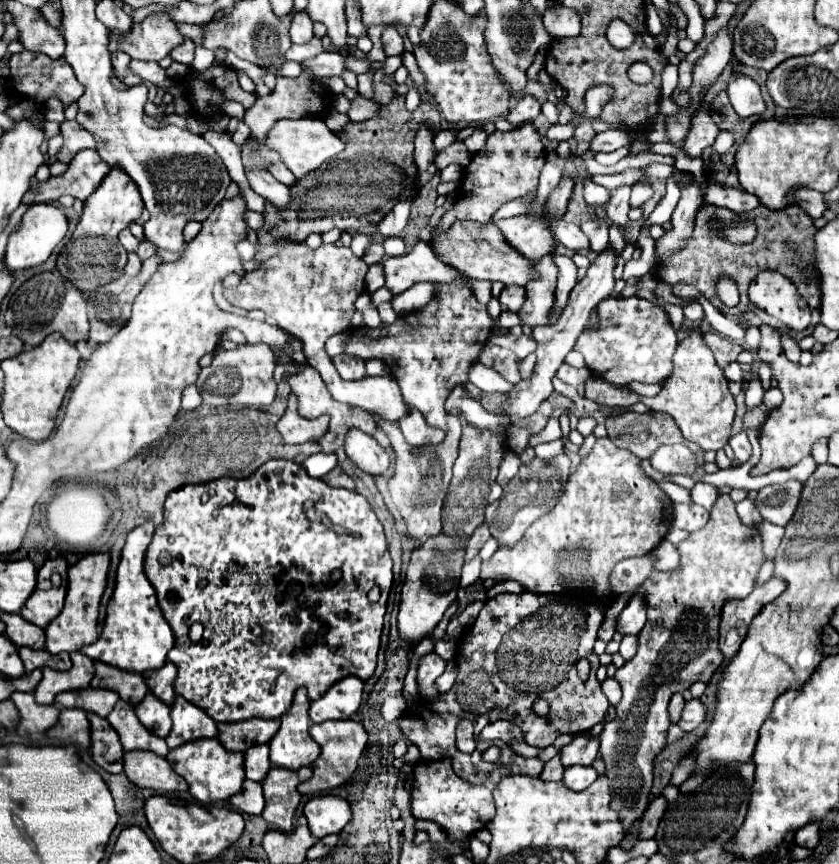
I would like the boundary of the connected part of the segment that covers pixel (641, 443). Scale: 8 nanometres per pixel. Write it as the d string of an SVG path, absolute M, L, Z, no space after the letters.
M627 411L627 413L621 413L621 415L617 415L617 417L607 417L605 427L607 427L607 431L609 431L609 439L611 439L617 447L629 449L629 451L631 451L633 455L637 455L639 459L649 459L661 445L667 445L667 443L683 443L683 445L687 445L693 453L699 453L699 451L701 451L699 445L689 443L689 441L683 439L683 435L681 435L681 431L679 431L675 419L673 419L671 415L667 415L667 413L655 413L655 411L653 411L653 413L639 415L639 413Z

